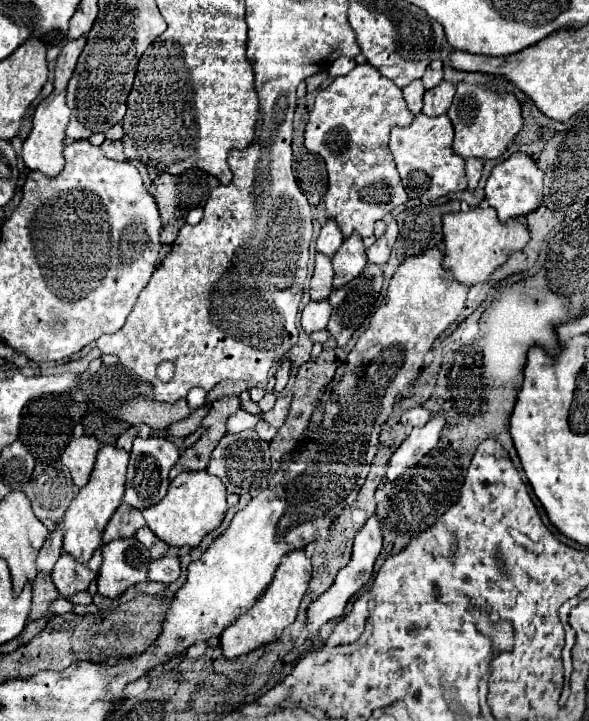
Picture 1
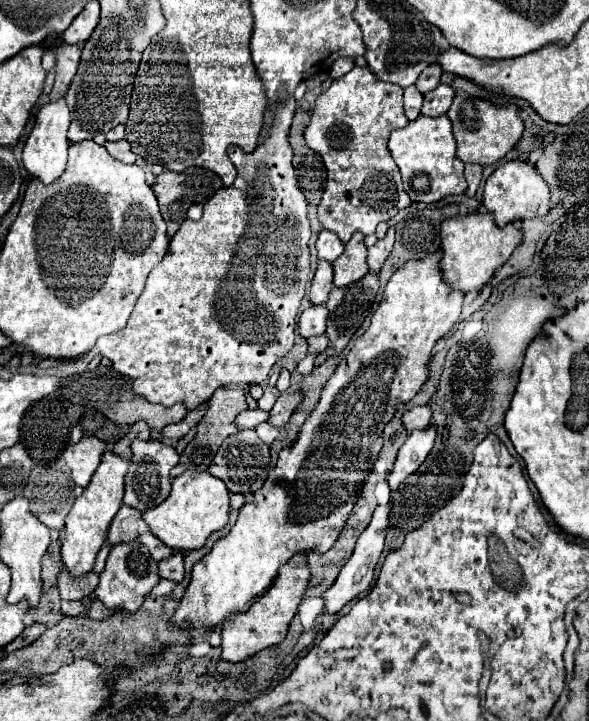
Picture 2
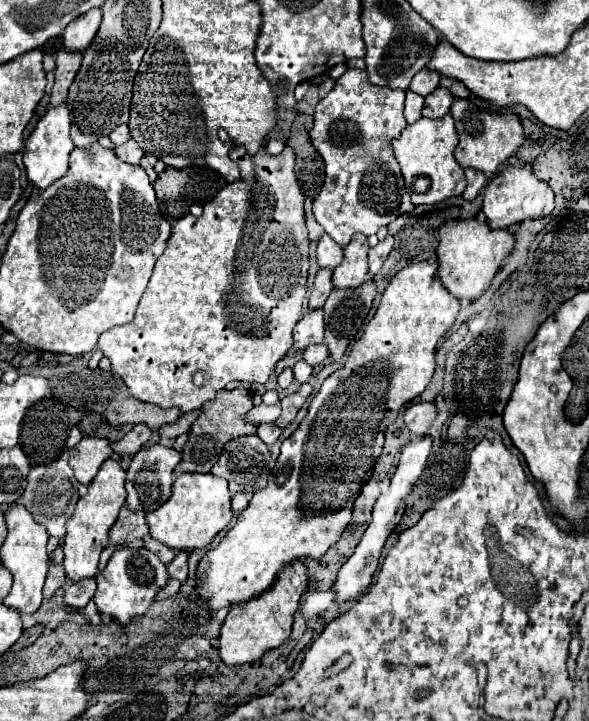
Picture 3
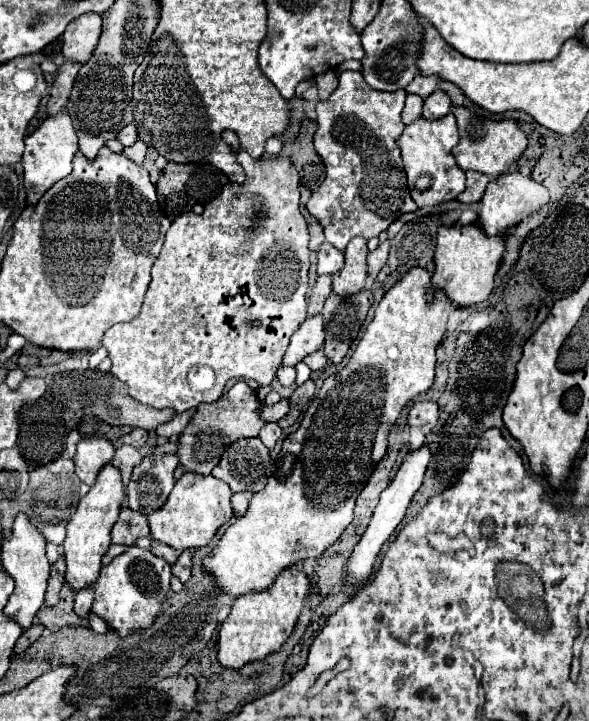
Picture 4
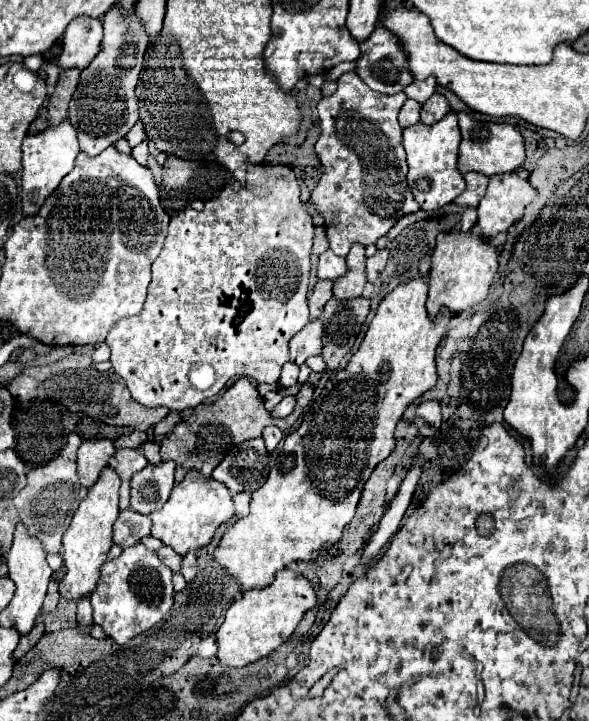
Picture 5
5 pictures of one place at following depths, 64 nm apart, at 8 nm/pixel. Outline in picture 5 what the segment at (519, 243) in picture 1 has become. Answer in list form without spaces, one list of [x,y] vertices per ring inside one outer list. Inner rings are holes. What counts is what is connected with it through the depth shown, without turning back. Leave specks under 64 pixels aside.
[[[442,232],[432,252],[432,268],[428,274],[428,316],[434,318],[442,308],[460,314],[488,296],[488,288],[498,270],[498,250],[474,232]]]

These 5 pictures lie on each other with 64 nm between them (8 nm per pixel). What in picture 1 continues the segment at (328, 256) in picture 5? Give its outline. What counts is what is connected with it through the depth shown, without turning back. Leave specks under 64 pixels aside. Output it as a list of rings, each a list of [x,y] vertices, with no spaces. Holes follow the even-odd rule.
[[[326,222],[322,226],[322,230],[320,230],[318,240],[316,240],[316,250],[318,252],[324,252],[326,256],[332,258],[338,252],[338,248],[342,246],[342,240],[344,240],[344,236],[342,236],[340,228],[336,228],[330,222]]]

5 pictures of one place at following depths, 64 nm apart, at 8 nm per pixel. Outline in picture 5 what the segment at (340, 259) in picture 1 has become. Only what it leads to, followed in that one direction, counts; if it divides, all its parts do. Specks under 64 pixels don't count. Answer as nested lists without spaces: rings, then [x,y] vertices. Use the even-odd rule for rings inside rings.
[[[354,244],[346,256],[348,272],[334,282],[334,298],[350,300],[362,294],[366,284],[366,254],[362,244]]]

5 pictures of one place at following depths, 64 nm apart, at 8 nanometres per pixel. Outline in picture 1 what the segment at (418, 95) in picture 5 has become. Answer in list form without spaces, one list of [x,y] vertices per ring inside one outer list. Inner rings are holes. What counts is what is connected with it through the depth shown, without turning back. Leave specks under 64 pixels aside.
[[[434,60],[434,62],[426,68],[426,72],[424,72],[424,76],[422,76],[422,84],[424,84],[426,90],[430,90],[430,88],[438,86],[440,82],[442,82],[442,60]]]

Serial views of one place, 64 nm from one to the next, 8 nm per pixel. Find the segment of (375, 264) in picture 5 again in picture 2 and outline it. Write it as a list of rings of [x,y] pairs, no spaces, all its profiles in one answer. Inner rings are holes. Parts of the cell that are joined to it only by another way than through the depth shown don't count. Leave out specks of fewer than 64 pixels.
[[[388,228],[386,236],[382,240],[378,240],[372,248],[368,248],[370,272],[378,272],[380,270],[380,266],[384,264],[388,254],[392,252],[392,246],[394,246],[394,228]]]

